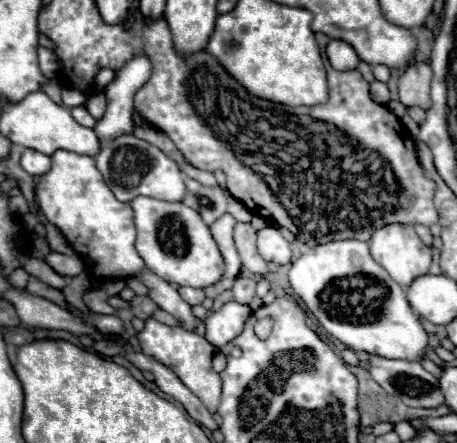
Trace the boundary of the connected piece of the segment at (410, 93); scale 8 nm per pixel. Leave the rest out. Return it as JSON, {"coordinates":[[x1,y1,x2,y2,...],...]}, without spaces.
{"coordinates":[[428,63,408,65,406,71,398,79,400,101,406,107,418,105,422,109,428,109,432,105,432,101,430,101,430,81,432,81,432,69,430,69]]}

